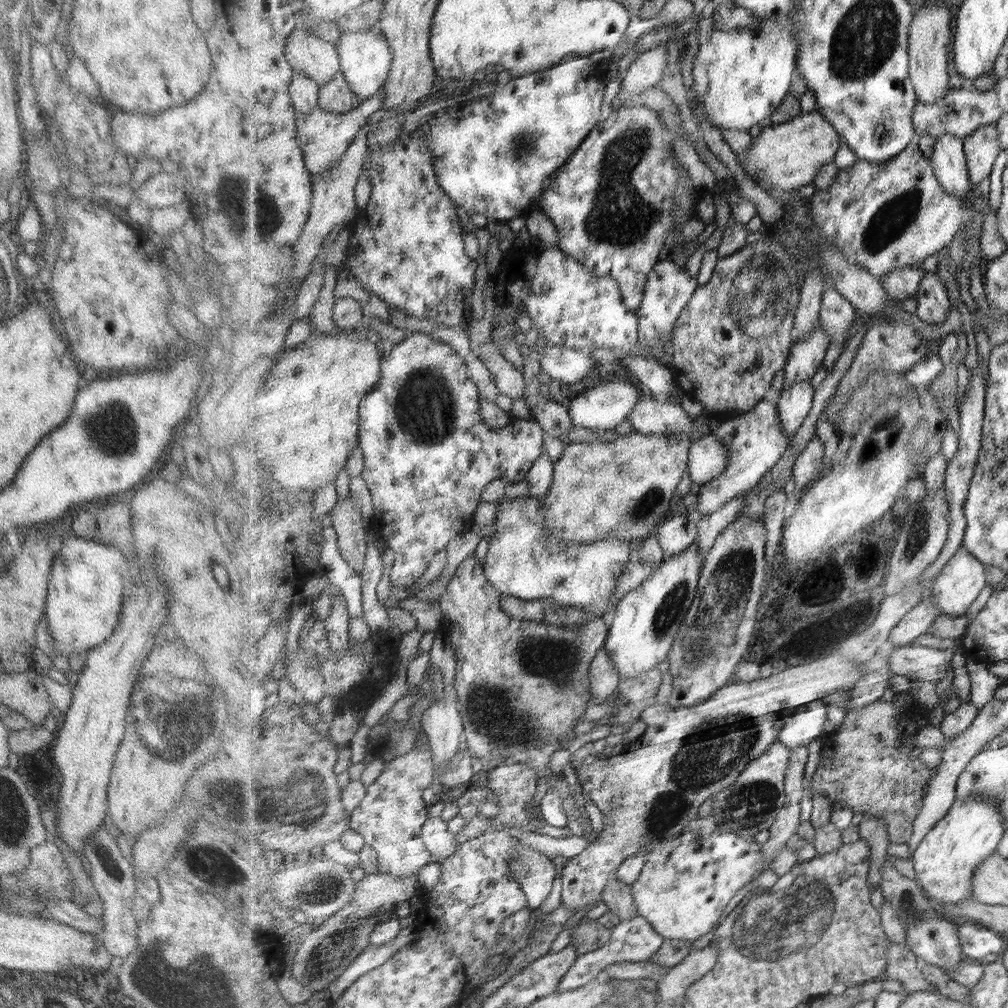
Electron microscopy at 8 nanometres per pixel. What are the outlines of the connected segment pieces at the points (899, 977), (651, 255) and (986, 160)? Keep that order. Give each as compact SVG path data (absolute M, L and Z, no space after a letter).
M889 941L887 954L889 954L886 980L896 980L904 988L904 992L933 992L940 990L930 980L925 978L922 971L921 958L917 956L909 945L897 945Z
M621 105L611 113L607 120L600 122L583 141L582 146L578 148L576 153L559 170L554 172L548 187L540 198L539 206L542 206L542 210L551 218L553 225L556 227L556 232L558 233L556 246L569 256L575 257L583 264L586 264L591 272L597 273L597 276L611 276L611 278L615 278L621 287L623 300L626 300L627 306L633 312L641 308L643 296L645 296L645 288L647 288L647 278L655 270L655 265L664 257L666 253L664 246L672 233L673 226L682 220L682 212L680 212L680 206L674 200L674 192L679 179L683 175L687 175L687 173L679 164L675 153L667 147L669 138L670 136L663 128L661 118L655 111L646 106L625 107Z
M995 124L981 126L964 139L964 148L971 182L981 184L991 174L1002 149L998 128Z

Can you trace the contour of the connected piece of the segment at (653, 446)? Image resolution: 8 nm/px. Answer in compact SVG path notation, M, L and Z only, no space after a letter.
M635 431L631 434L617 434L615 440L568 444L565 454L554 462L553 482L549 492L540 497L550 538L585 545L602 540L627 540L628 543L643 541L669 517L671 501L675 500L673 492L688 469L692 444L693 438L688 436L651 436Z

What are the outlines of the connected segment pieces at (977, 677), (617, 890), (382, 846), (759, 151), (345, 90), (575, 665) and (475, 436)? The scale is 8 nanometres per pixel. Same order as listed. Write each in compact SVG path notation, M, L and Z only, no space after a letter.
M971 656L966 657L966 668L971 680L969 700L975 703L977 710L981 710L995 698L997 688L1006 681L993 674L988 664L979 662Z
M616 872L609 879L601 900L608 906L612 914L617 915L621 921L640 915L635 898L633 898L632 886L620 880L616 876Z
M415 749L398 758L385 761L384 771L366 789L366 797L354 809L351 817L351 829L364 838L367 845L371 845L379 855L377 872L384 872L388 876L410 876L416 874L423 866L427 866L435 856L424 844L423 828L429 819L429 806L423 800L426 788L433 787L436 778L433 750Z
M817 109L802 113L791 122L767 122L763 125L761 134L753 141L751 150L738 155L738 161L749 174L749 182L756 180L768 193L778 194L782 190L797 190L805 184L811 184L817 172L835 160L842 140L842 135Z
M341 72L334 80L320 87L318 103L323 110L343 114L358 107L361 102L361 98L351 90L348 80L345 80Z
M471 556L457 567L454 577L448 584L447 590L440 596L440 607L443 611L443 620L440 630L447 633L451 639L451 644L455 654L457 655L457 668L456 675L454 676L455 688L458 696L461 698L461 711L464 724L464 739L468 746L467 752L475 760L481 760L489 768L498 762L515 761L515 763L530 763L530 768L536 772L539 771L541 777L547 775L549 766L551 766L551 756L553 752L563 749L563 745L571 742L576 737L573 733L575 724L581 721L585 710L592 704L592 694L590 693L591 679L590 668L591 663L594 662L595 657L599 654L606 643L608 632L610 631L610 617L606 616L591 616L591 620L587 621L580 629L575 627L562 627L554 625L550 620L539 621L522 621L512 617L510 613L505 612L502 607L501 598L502 592L487 580L486 573L484 572L484 564L477 558Z
M410 331L407 337L396 344L389 356L383 357L381 363L381 378L376 387L366 394L360 406L359 417L361 417L358 426L359 429L359 447L363 450L363 458L365 461L365 470L361 477L366 483L366 487L372 495L373 515L371 517L371 530L384 540L388 548L394 551L394 564L390 570L390 586L394 595L397 595L401 589L408 588L411 584L415 584L425 570L429 568L431 560L435 558L435 554L446 550L448 544L455 536L463 535L473 530L474 520L477 507L482 501L482 492L486 490L486 486L495 480L506 480L507 482L521 482L527 476L527 473L534 466L534 462L539 459L545 451L544 436L546 430L534 420L517 420L515 424L509 424L502 429L492 429L485 424L483 416L479 414L481 410L481 402L479 402L479 389L471 378L469 378L469 367L466 359L457 356L457 352L448 346L442 344L438 340L434 342L431 336L423 334L423 332Z

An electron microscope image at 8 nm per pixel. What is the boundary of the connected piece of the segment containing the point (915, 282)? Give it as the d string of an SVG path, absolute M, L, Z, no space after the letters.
M912 266L895 269L889 274L883 274L883 277L879 280L885 286L889 298L911 305L917 292L919 292L919 288L921 288L921 281L925 279L925 274L927 274L925 270Z

